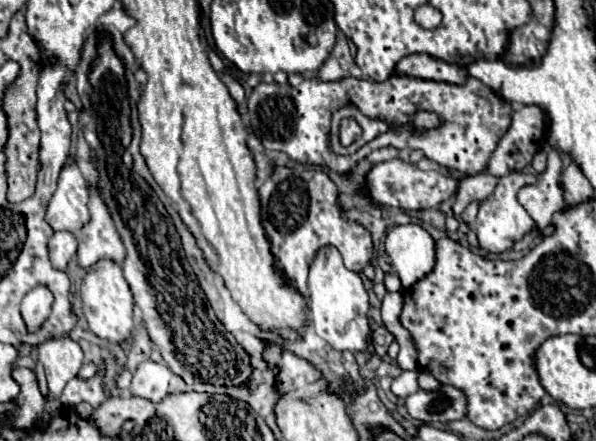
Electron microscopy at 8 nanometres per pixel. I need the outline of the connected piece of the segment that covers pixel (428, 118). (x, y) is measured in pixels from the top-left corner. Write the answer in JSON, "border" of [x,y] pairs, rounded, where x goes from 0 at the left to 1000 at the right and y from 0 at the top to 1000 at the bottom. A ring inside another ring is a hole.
{"border":[[[698,256],[695,261],[695,270],[691,270],[691,283],[698,288],[698,293],[705,293],[705,297],[715,297],[715,293],[725,293],[725,288],[735,288],[742,274],[735,270],[735,261],[728,261],[728,256]]]}

